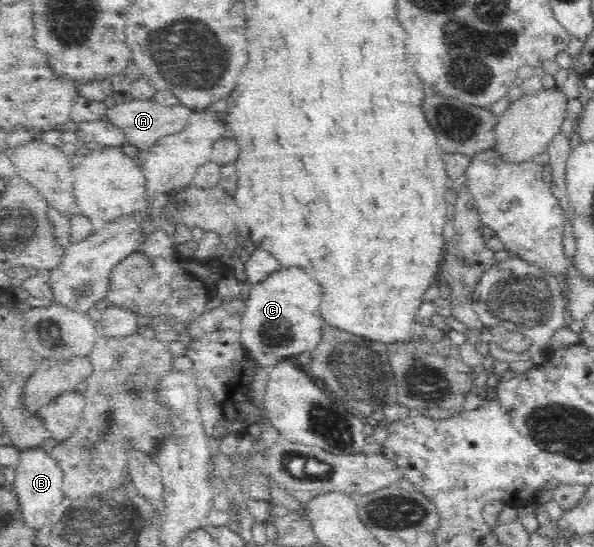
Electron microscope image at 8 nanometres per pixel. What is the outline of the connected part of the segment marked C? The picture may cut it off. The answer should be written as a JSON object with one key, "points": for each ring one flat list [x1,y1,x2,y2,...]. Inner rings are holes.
{"points":[[285,268,269,276,265,282,254,284,246,299,246,312,241,319,241,340,249,355,257,359,261,354,294,358,313,350,321,340,323,318,319,304,323,286,315,284,301,268]]}

